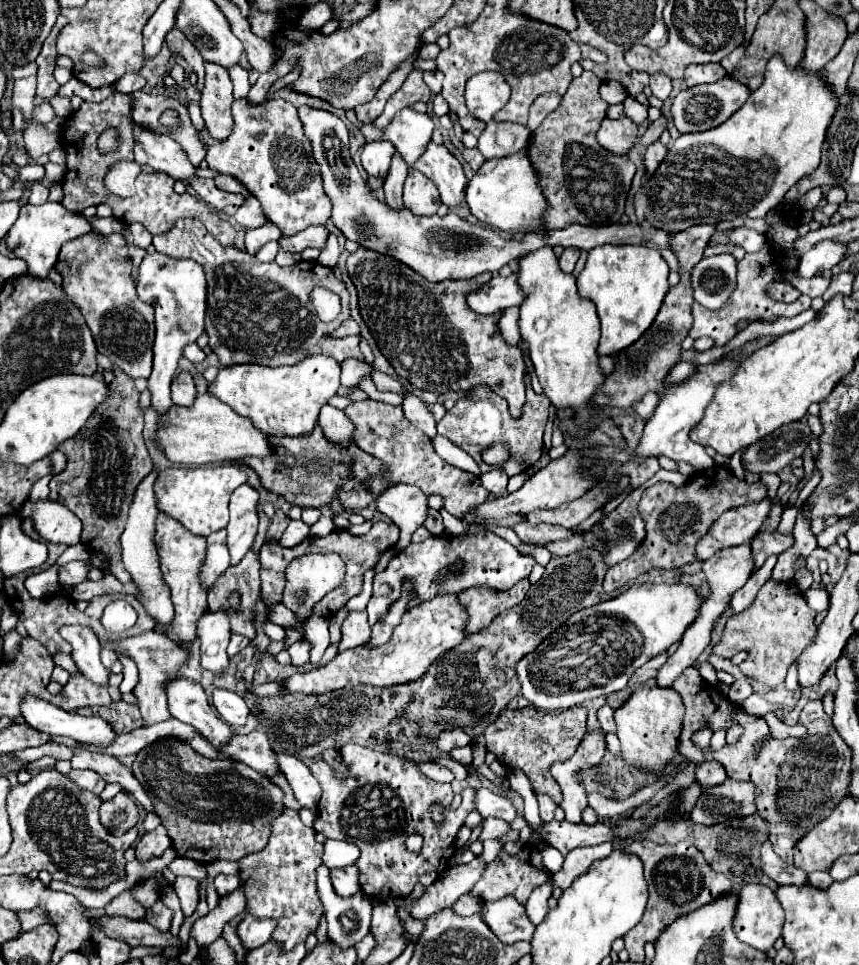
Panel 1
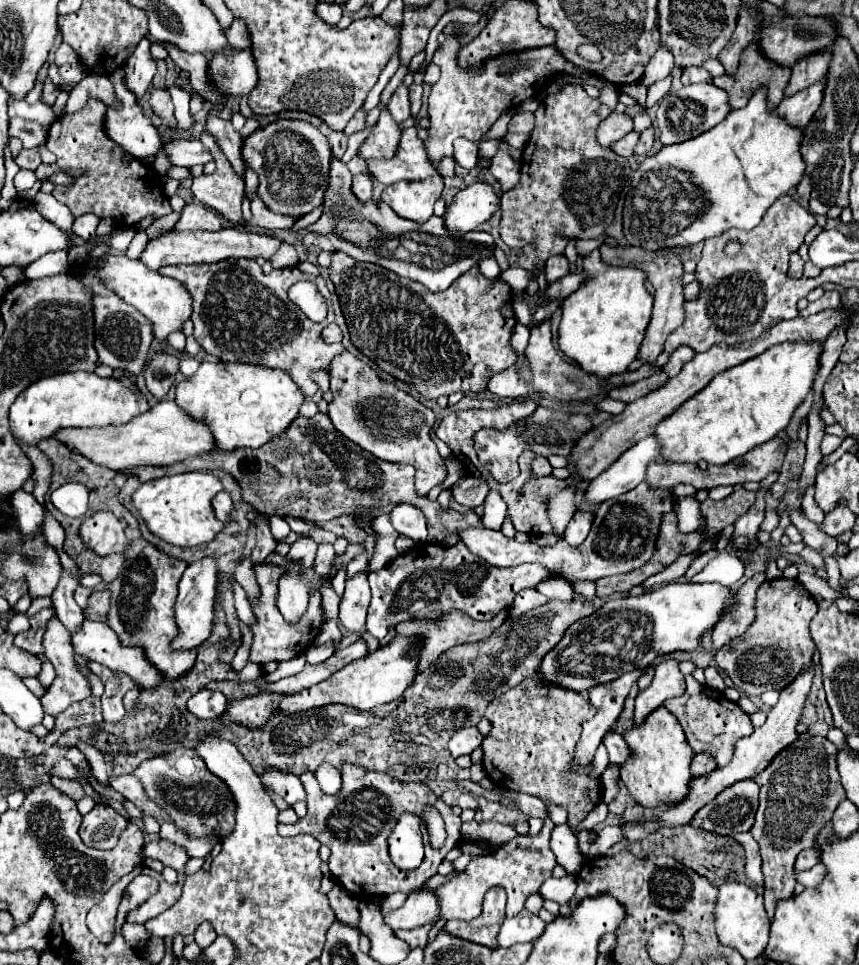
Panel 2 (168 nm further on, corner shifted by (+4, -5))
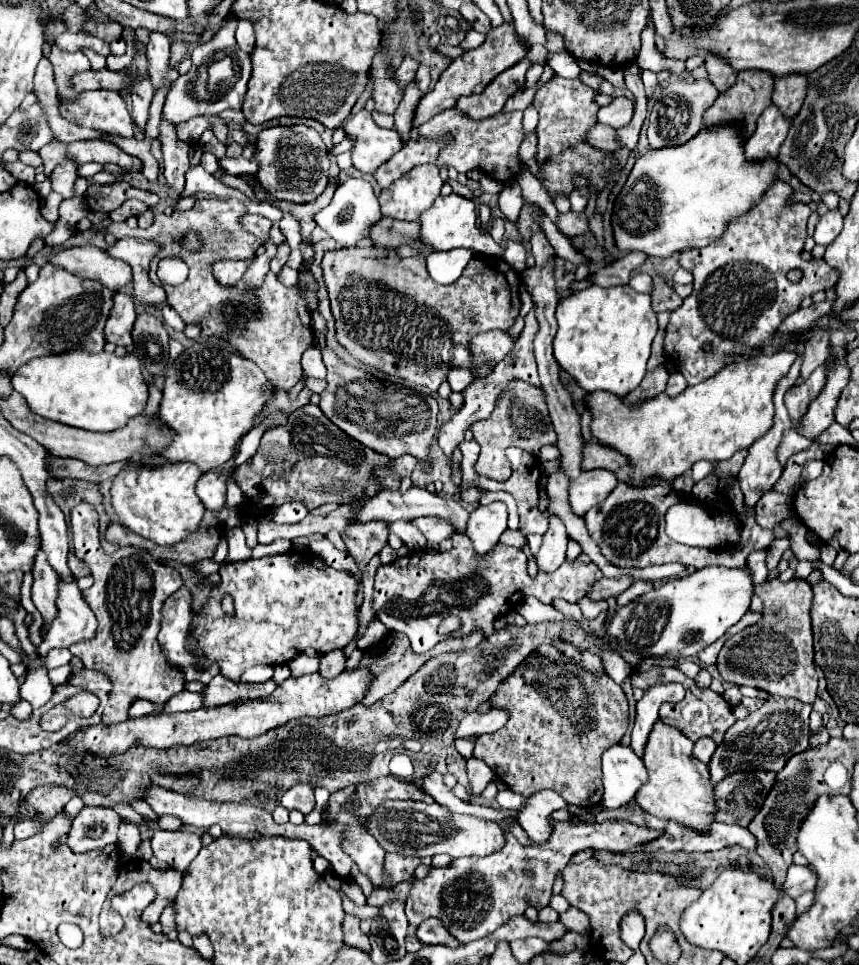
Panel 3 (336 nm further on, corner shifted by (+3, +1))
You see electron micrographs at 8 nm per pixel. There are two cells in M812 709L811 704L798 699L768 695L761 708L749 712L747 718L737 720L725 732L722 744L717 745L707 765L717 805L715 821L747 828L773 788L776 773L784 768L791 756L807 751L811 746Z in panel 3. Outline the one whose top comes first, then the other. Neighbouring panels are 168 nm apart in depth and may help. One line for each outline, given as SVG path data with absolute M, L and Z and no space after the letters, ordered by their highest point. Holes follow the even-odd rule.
M768 695L763 706L749 712L749 716L737 720L726 732L722 744L717 745L708 763L710 780L713 786L738 772L780 772L786 761L799 752L807 751L809 746L810 714L812 705L801 700Z
M738 772L714 788L715 821L747 828L773 788L775 772Z

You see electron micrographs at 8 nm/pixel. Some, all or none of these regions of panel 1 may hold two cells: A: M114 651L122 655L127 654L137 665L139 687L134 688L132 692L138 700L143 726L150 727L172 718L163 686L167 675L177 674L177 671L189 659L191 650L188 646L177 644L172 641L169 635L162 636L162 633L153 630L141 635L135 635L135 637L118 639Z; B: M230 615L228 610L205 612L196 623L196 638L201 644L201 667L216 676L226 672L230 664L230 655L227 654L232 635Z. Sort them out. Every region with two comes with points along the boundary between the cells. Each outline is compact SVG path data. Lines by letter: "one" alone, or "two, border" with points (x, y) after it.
A: one
B: one

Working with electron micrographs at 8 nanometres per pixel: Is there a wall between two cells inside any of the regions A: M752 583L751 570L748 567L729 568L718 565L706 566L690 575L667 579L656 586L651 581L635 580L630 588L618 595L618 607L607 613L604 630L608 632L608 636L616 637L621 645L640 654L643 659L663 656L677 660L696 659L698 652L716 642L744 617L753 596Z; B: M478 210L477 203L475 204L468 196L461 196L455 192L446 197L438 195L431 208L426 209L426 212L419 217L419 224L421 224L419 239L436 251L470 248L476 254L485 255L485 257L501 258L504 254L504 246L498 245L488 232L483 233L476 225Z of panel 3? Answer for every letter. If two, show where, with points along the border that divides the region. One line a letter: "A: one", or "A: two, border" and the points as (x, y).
A: two, border (654, 585), (649, 591), (618, 607)
B: one

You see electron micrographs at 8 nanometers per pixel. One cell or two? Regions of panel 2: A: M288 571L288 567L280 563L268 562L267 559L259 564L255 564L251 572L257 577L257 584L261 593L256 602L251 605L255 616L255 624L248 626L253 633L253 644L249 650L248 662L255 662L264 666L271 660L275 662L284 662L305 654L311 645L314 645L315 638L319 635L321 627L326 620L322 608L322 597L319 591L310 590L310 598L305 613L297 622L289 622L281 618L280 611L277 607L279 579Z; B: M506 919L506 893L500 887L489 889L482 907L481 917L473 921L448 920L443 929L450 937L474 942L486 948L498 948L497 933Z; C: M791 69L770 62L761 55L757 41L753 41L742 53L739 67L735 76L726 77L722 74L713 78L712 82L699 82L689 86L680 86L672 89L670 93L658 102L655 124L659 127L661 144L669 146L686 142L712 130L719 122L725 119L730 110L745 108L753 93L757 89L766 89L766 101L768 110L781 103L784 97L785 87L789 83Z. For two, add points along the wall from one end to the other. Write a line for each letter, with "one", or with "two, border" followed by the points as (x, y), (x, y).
A: one
B: one
C: two, border (711, 82), (725, 92), (730, 109)

